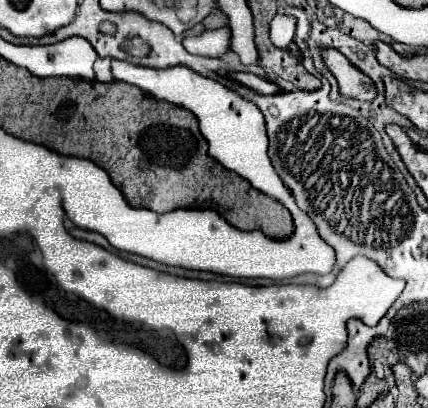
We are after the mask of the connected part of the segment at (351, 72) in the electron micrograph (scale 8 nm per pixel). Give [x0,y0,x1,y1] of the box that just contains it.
[321,49,377,101]

